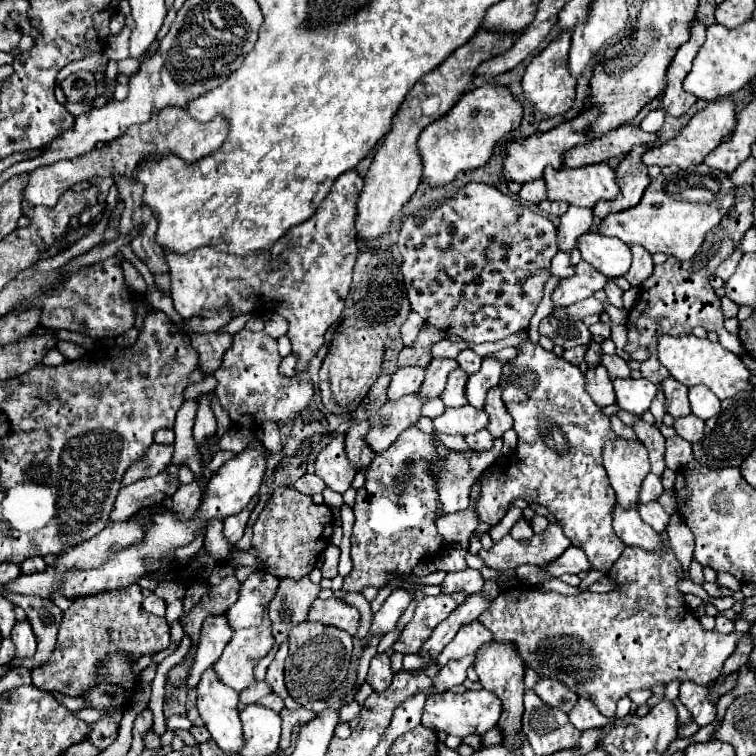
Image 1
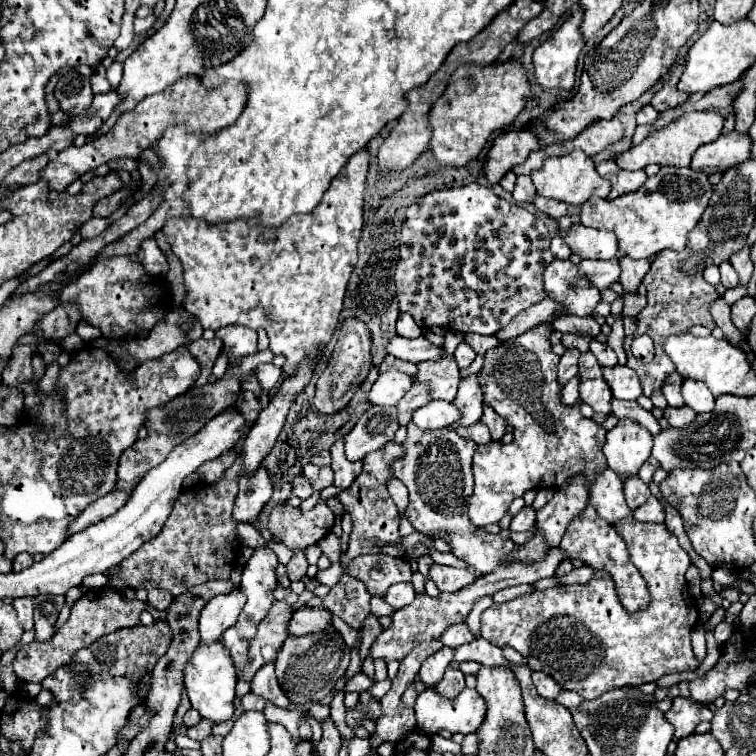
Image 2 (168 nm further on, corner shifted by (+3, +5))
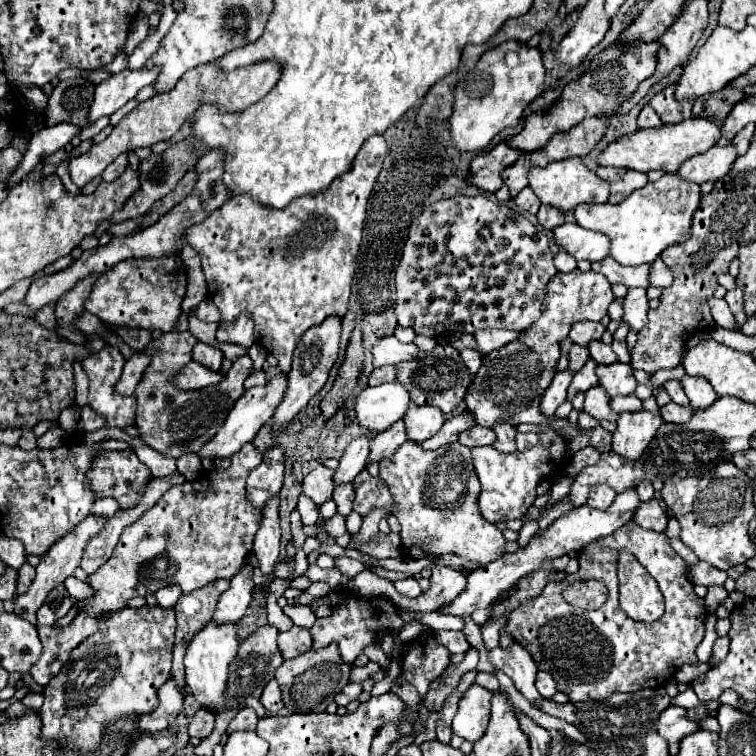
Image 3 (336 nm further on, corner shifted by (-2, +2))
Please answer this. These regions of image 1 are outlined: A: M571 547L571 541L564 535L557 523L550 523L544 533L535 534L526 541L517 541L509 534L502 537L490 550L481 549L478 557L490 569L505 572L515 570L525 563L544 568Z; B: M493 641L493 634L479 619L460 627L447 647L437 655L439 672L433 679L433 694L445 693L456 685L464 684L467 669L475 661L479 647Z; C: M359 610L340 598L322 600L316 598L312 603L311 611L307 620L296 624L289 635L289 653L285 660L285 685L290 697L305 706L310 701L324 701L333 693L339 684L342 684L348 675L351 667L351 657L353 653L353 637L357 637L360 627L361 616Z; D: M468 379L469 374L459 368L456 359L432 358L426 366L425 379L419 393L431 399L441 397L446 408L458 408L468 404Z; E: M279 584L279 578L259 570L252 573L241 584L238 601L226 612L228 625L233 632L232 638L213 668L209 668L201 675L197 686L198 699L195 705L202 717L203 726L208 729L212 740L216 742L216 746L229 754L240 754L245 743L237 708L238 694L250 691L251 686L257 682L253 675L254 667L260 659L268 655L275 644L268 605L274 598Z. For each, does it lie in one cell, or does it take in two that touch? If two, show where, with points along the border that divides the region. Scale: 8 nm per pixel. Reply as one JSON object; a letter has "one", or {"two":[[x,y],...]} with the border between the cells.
{"A":"one","B":{"two":[[474,654],[471,653],[459,659],[452,659],[440,669]]},"C":{"two":[[307,620],[318,619],[327,624],[338,626],[352,637]]},"D":{"two":[[458,368],[454,368],[447,375],[445,387],[439,396]]},"E":{"two":[[213,668],[215,675],[237,694]]}}

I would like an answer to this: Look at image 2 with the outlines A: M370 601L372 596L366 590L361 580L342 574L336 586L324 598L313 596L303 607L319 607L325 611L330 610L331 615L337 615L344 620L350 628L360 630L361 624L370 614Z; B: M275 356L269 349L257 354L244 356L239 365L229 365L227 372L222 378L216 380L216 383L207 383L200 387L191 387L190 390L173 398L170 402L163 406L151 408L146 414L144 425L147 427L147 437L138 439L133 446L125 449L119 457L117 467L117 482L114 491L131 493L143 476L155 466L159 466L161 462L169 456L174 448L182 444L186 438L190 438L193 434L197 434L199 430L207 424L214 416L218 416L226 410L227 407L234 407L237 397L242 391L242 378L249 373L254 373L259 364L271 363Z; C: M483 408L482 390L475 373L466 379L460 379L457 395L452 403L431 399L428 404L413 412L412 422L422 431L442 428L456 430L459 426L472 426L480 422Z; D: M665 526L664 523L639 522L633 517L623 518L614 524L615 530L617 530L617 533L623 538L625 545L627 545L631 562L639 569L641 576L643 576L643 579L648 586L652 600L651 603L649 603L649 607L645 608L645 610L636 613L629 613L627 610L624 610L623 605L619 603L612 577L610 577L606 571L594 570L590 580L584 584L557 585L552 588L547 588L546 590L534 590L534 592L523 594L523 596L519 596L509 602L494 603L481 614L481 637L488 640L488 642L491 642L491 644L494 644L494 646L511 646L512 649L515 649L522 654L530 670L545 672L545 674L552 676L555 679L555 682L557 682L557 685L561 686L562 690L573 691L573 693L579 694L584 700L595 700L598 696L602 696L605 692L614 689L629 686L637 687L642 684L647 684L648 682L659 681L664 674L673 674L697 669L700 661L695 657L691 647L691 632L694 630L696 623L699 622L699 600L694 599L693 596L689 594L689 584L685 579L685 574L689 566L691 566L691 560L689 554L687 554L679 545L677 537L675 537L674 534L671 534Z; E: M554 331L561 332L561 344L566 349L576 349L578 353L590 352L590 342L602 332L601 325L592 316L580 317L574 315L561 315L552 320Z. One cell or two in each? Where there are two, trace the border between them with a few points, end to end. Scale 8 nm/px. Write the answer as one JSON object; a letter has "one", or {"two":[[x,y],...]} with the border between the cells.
{"A":"one","B":"one","C":{"two":[[452,402],[460,415],[447,427]]},"D":"one","E":{"two":[[563,334],[585,334],[591,339]]}}

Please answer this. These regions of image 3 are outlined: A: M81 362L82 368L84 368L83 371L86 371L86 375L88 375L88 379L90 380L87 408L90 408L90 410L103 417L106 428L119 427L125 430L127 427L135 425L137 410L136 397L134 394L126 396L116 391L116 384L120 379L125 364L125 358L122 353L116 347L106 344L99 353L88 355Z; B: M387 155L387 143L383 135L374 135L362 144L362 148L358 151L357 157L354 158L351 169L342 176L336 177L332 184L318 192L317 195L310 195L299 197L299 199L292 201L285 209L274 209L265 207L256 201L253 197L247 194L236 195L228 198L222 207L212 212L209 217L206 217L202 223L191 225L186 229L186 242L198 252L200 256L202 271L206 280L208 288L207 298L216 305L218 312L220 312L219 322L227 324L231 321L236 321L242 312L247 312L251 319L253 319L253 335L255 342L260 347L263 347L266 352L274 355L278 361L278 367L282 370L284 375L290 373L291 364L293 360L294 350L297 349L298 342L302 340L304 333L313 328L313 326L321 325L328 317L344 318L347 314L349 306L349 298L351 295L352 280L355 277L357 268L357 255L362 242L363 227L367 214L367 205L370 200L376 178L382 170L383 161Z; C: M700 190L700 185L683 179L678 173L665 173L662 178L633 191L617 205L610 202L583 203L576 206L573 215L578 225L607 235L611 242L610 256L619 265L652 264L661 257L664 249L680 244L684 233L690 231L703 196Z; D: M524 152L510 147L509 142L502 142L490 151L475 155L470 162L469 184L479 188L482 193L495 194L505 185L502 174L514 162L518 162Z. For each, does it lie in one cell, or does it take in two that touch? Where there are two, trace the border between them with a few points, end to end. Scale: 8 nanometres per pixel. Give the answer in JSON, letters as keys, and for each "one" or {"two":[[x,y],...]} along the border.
{"A":"one","B":"one","C":"one","D":"one"}

